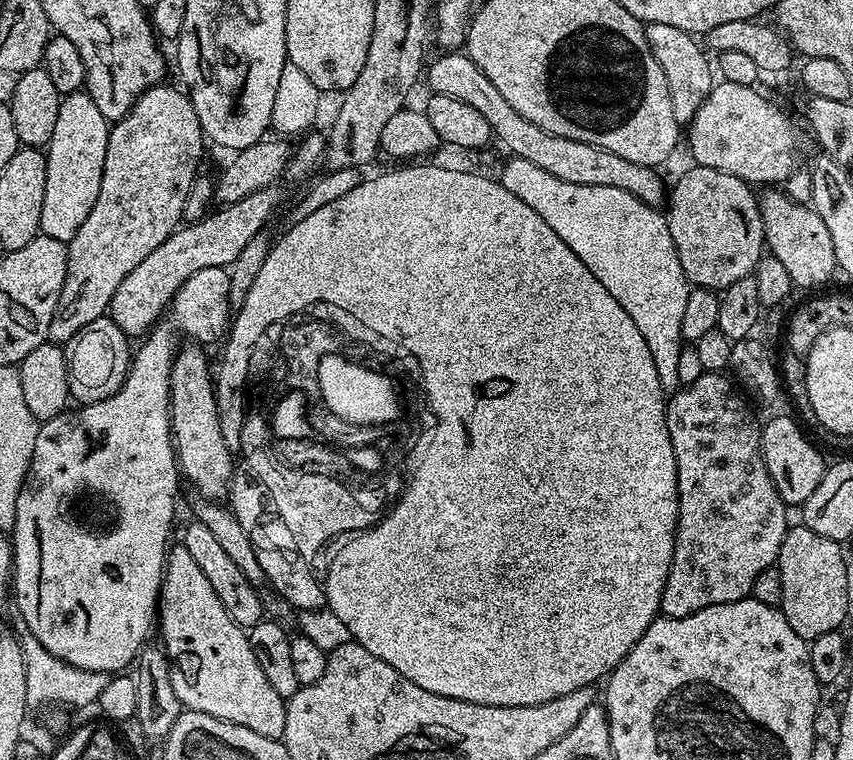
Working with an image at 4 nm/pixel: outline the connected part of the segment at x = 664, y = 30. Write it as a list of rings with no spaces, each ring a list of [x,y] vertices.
[[[663,22],[646,24],[644,33],[658,66],[662,66],[662,74],[666,74],[666,86],[670,90],[670,106],[674,106],[674,118],[680,125],[687,126],[692,123],[694,114],[700,109],[712,89],[713,61],[702,44],[700,49],[700,44],[696,41],[699,39],[686,30],[678,30],[678,26],[666,26]]]

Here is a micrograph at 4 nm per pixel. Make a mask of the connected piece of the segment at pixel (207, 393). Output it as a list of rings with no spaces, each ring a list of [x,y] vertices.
[[[188,342],[172,359],[170,372],[170,406],[172,407],[172,446],[176,449],[176,463],[181,475],[206,500],[223,501],[234,475],[233,449],[228,447],[220,425],[220,411],[216,401],[214,368],[201,345]]]

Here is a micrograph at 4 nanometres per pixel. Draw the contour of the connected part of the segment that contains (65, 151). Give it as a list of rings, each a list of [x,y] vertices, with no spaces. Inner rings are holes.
[[[87,91],[70,92],[61,99],[58,122],[54,122],[54,134],[46,145],[46,198],[42,198],[40,219],[43,235],[70,241],[78,234],[78,226],[86,222],[86,214],[94,210],[98,186],[102,186],[109,127],[109,120],[94,106]]]

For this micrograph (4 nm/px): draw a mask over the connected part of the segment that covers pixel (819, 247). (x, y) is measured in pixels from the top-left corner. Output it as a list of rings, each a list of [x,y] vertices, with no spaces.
[[[768,190],[765,196],[759,197],[760,217],[764,227],[764,242],[767,251],[782,266],[786,266],[786,274],[793,285],[800,288],[816,290],[832,275],[837,275],[834,242],[830,238],[830,230],[826,230],[826,222],[807,204],[799,204],[789,198],[782,190]]]

